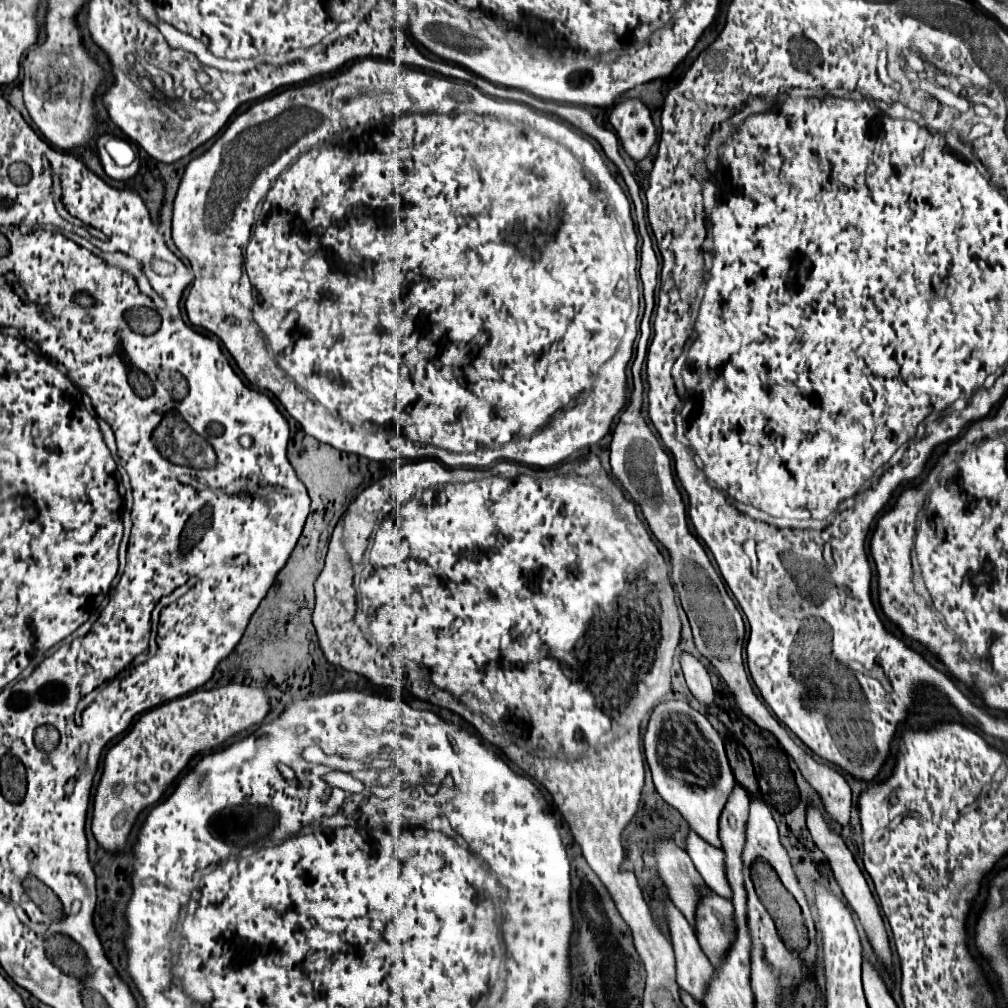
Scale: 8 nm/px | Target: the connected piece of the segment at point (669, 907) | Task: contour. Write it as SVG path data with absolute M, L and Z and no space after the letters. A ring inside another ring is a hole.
M670 898L664 900L664 918L676 954L678 984L700 1002L700 988L704 988L704 980L708 980L708 968L712 968L712 964L704 956L692 926Z

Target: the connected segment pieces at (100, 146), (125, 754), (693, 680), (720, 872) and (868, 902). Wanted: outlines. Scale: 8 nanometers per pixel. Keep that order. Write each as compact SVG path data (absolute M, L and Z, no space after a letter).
M102 134L102 136L96 138L96 150L98 150L98 158L100 158L102 166L104 166L104 172L106 172L110 178L114 178L114 180L128 180L128 178L132 178L132 176L138 172L140 162L134 160L134 164L124 166L124 168L118 166L118 164L110 158L110 154L106 152L106 148L104 148L104 142L106 142L106 140L110 140L110 134Z
M228 684L214 690L196 690L142 714L134 728L104 756L104 772L96 790L92 818L92 832L98 844L110 852L122 850L140 810L162 798L164 790L188 766L194 754L212 750L238 732L260 724L268 710L270 704L264 690Z
M680 654L680 664L682 664L682 672L686 678L686 684L690 688L690 692L704 704L710 706L714 702L714 690L710 684L710 676L704 668L704 664L694 658L692 654Z
M690 828L686 834L686 852L692 858L696 870L704 878L704 882L716 894L730 900L732 898L730 888L728 888L728 882L724 880L724 852L720 852L720 848L712 846L712 844L700 840L700 836L696 832L692 832Z
M808 804L808 808L806 808L806 824L808 824L808 830L810 830L810 834L812 834L814 844L826 854L826 858L828 858L828 862L830 862L830 868L832 868L832 872L834 872L834 876L836 876L836 882L840 884L840 888L842 888L842 892L844 892L846 902L848 902L848 904L852 906L852 910L858 914L858 918L860 918L864 930L866 930L866 934L868 934L868 938L870 938L870 944L872 944L874 952L878 954L878 958L880 958L880 960L888 966L888 970L890 970L892 954L890 954L890 948L888 948L886 928L884 928L884 922L882 922L878 904L876 904L876 900L874 900L874 896L872 896L872 892L870 892L870 888L868 888L868 884L866 884L866 878L864 878L862 870L858 868L856 860L852 858L850 850L846 848L842 836L838 836L838 834L834 832L834 828L830 826L830 822L826 820L824 812L822 812L818 806Z

